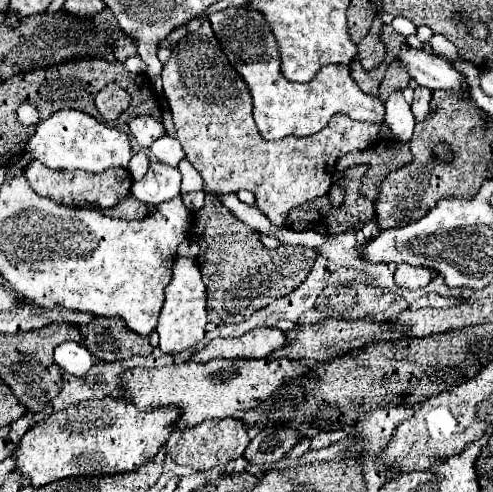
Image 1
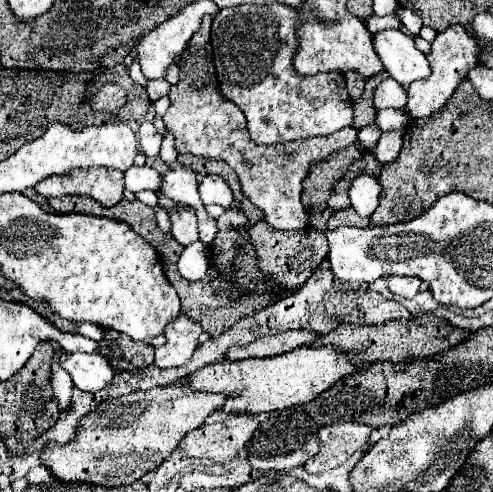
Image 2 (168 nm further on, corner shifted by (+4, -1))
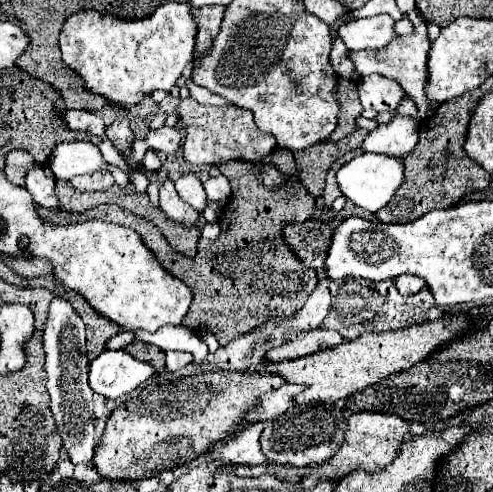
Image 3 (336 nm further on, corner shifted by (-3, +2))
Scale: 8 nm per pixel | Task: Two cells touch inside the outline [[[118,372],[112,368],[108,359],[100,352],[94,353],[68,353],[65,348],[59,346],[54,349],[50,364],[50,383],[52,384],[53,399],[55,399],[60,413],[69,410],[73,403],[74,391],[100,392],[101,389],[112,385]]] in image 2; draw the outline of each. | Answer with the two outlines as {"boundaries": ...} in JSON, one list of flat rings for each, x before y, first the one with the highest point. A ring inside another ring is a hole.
{"boundaries":[[[56,347,50,364,50,383,52,384,53,399,55,399,60,413,69,410,73,403,74,391,76,391,72,376,61,367,62,358,67,354,65,348]],[[100,352,68,353,62,358,61,367,72,376,76,390,92,393,112,385,118,374]]]}

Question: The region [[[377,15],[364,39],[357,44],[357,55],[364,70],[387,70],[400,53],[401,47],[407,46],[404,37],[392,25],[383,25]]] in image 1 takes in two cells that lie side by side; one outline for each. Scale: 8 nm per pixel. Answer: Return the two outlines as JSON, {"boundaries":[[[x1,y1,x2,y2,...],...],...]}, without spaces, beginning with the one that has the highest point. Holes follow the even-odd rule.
{"boundaries":[[[377,15,364,39,357,44,357,55,364,70,374,70,385,59,385,44,381,41,383,26,381,17]],[[383,25,381,41,385,44,385,59,380,66,376,67,376,70,387,70,388,65,397,58,401,47,407,46,407,37,398,34,392,25]]]}

